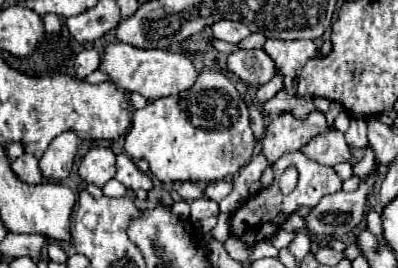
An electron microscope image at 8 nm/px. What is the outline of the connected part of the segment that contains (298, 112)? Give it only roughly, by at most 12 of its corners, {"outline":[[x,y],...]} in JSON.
{"outline":[[281,89],[264,105],[277,105],[277,113],[305,117],[315,109],[311,97]]}

